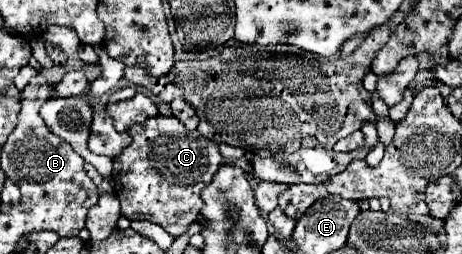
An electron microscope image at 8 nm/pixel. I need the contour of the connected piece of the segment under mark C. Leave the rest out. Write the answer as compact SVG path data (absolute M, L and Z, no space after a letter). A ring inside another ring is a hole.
M155 115L153 119L145 119L145 123L137 123L137 127L129 127L127 133L133 137L133 141L119 153L119 157L113 159L113 175L111 175L115 183L115 195L121 201L121 213L131 221L145 219L157 223L169 235L179 237L199 217L203 207L203 199L199 193L215 175L217 167L225 163L225 159L221 157L213 141L199 135L199 131L187 131L185 125L175 117Z

